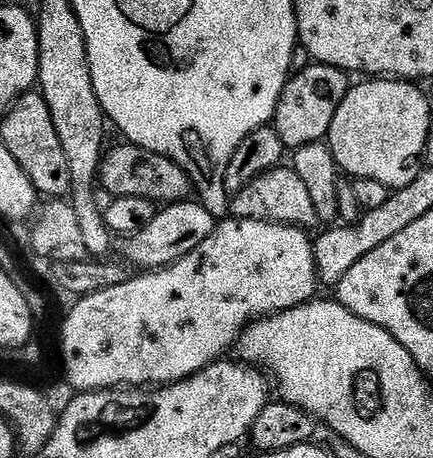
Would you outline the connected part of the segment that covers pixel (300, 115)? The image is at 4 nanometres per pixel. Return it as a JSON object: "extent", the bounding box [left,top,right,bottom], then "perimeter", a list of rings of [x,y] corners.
{"extent":[275,65,351,149],"perimeter":[[[309,65],[306,71],[299,71],[290,78],[281,95],[275,120],[277,136],[289,149],[320,143],[328,136],[331,121],[335,121],[335,113],[351,86],[350,76],[334,67]]]}

